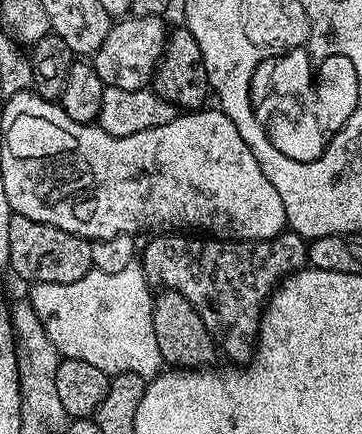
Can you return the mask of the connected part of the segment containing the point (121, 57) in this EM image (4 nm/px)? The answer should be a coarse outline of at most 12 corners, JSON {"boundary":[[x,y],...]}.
{"boundary":[[160,16],[119,19],[92,63],[103,82],[140,90],[166,48]]}

